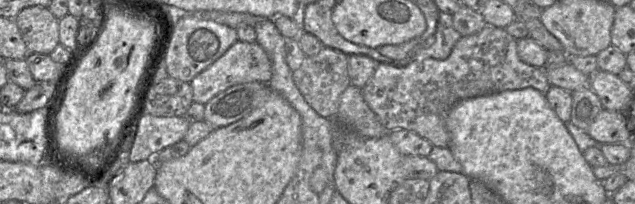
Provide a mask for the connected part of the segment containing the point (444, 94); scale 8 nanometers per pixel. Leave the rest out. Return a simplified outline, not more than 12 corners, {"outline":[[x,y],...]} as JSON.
{"outline":[[486,24],[444,60],[378,63],[361,90],[388,132],[447,148],[457,102],[528,87],[545,67]]}

